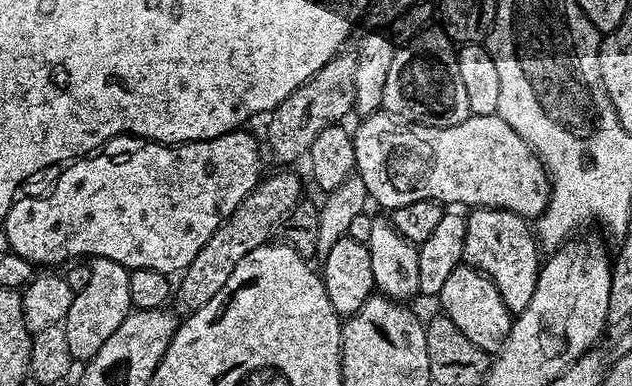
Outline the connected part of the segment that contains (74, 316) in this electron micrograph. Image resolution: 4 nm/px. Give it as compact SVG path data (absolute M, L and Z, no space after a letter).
M95 259L89 265L90 279L85 289L75 292L73 305L69 305L69 313L63 318L61 326L65 329L65 337L69 337L69 353L72 360L86 361L97 353L99 343L113 337L113 329L130 315L132 311L129 297L129 277L131 271L112 259Z

